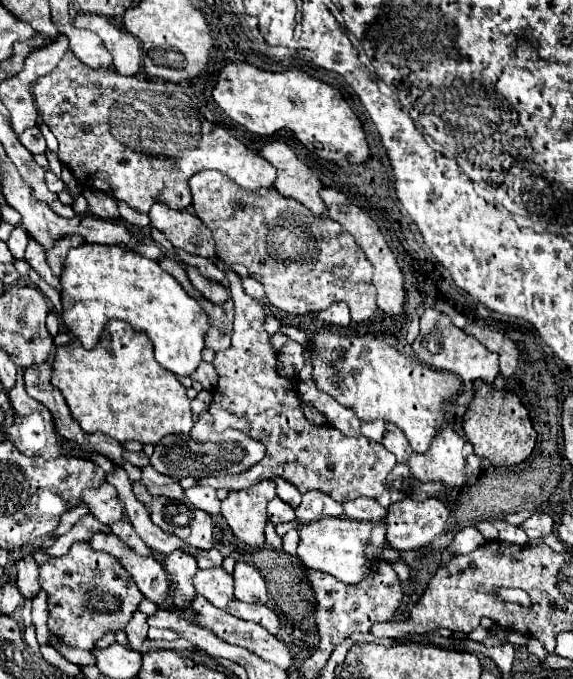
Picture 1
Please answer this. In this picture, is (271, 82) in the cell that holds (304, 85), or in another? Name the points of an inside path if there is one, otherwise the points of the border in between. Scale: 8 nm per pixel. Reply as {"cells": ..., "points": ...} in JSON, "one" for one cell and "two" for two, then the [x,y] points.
{"cells":"one","points":[[287,85]]}

